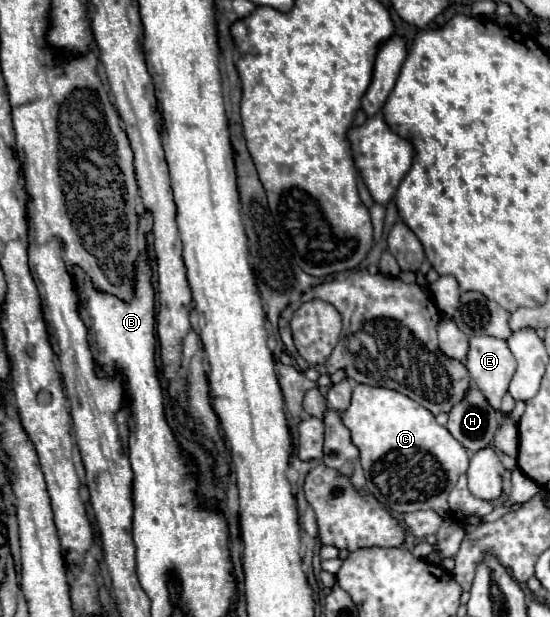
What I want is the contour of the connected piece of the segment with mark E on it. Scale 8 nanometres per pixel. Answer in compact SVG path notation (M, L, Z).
M472 336L464 366L470 372L472 384L484 392L496 410L500 410L502 396L506 394L508 382L516 370L516 360L506 340L494 336Z

